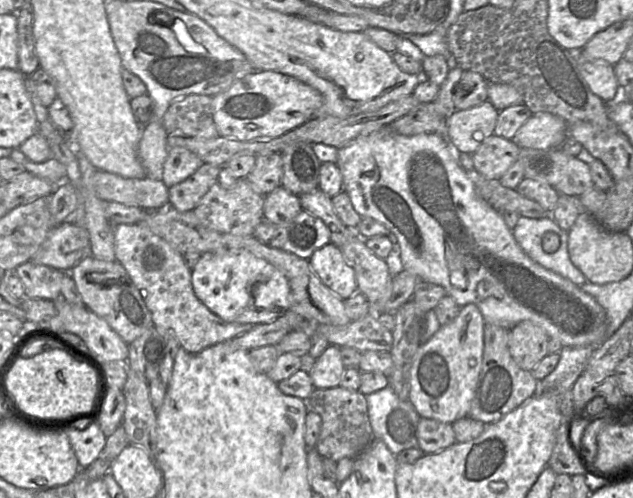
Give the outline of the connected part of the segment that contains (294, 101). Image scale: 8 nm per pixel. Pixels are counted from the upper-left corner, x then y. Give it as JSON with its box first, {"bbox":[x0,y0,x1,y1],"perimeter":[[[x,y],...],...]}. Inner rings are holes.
{"bbox":[211,70,323,141],"perimeter":[[[270,70],[254,71],[211,97],[219,136],[238,141],[279,137],[312,118],[323,103],[321,93],[313,87],[292,76]]]}

